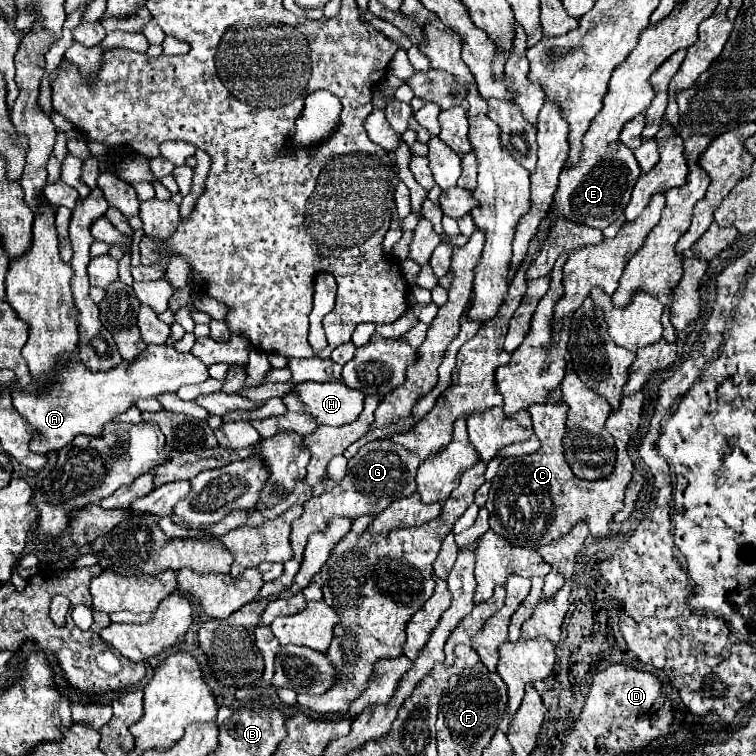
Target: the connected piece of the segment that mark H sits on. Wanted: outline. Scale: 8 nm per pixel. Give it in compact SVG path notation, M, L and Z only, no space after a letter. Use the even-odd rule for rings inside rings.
M304 381L304 383L296 383L292 387L292 393L306 405L306 413L312 415L318 425L334 425L334 427L340 427L340 425L352 423L352 419L356 419L360 415L362 403L364 403L364 393L362 391L348 389L340 381L336 381L336 383Z

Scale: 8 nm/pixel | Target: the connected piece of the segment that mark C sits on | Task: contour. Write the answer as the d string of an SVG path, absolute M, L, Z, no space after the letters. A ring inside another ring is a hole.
M636 393L624 397L620 407L610 413L606 421L606 429L616 439L616 463L614 471L596 481L578 479L570 465L564 459L562 437L566 431L566 411L568 407L562 401L544 401L528 407L532 415L534 433L542 441L540 451L524 457L508 457L502 459L498 473L492 479L492 491L486 501L486 509L490 511L490 529L498 535L504 535L516 547L536 547L548 545L556 541L560 535L568 533L578 519L586 519L590 533L598 539L610 535L610 521L616 511L624 505L624 491L632 479L632 461L626 453L626 443L637 430L642 413L644 395Z

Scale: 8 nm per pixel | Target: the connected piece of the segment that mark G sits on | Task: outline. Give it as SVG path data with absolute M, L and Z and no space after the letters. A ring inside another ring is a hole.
M380 439L380 441L372 441L366 443L364 447L360 447L360 451L348 461L348 473L344 477L344 481L334 487L330 493L322 493L318 497L310 497L304 503L304 513L292 523L292 549L294 549L294 557L290 561L284 563L284 573L274 579L268 581L262 589L260 589L260 597L258 599L268 599L272 595L280 595L286 589L292 587L294 577L300 569L302 557L304 557L304 547L306 547L306 539L310 533L316 531L324 531L324 527L328 525L328 519L332 517L352 517L358 519L362 513L380 513L384 511L384 507L388 507L388 503L400 499L400 497L408 497L416 491L416 469L420 465L420 457L414 455L412 451L408 451L406 447L400 447L396 443L392 443L390 439Z

